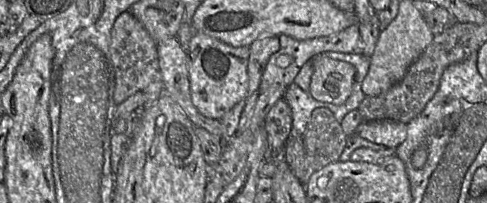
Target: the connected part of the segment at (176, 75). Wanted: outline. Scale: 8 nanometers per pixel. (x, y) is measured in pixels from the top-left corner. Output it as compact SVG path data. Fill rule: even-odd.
M169 38L157 43L159 67L165 91L181 107L195 127L201 127L220 138L224 137L224 129L217 119L203 116L191 100L188 73L188 55L177 38Z

